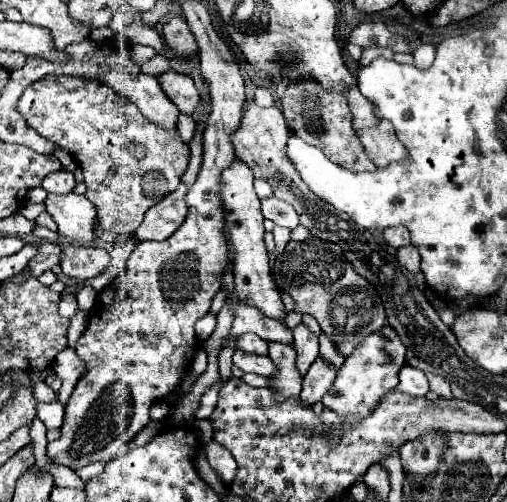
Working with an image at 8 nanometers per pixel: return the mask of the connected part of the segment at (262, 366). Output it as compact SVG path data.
M234 351L232 363L238 365L244 373L256 373L256 375L264 375L264 377L274 377L278 373L276 365L272 363L272 359L268 355L252 355L252 353L244 353L244 351Z

